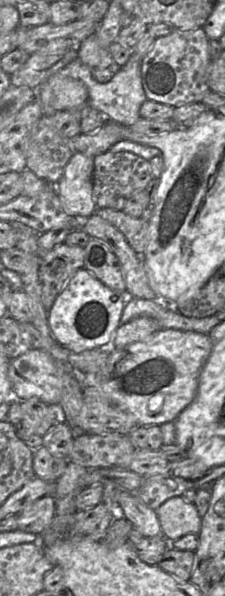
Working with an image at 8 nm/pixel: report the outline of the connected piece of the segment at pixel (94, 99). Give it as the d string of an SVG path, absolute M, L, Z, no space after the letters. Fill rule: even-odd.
M132 50L132 55L128 62L119 71L116 71L112 79L107 83L98 82L93 75L94 69L83 64L79 59L66 65L59 73L82 81L89 92L87 104L91 108L100 111L106 119L125 126L132 126L141 119L140 108L147 100L141 79L141 64L142 59Z

